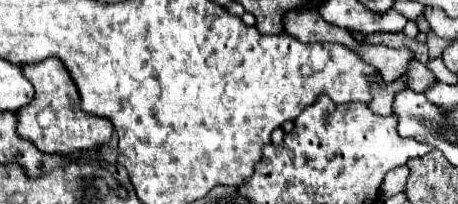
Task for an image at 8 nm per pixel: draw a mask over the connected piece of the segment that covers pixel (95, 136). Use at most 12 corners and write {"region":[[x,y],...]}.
{"region":[[60,59],[22,65],[36,87],[18,135],[44,153],[102,147],[112,123],[84,113]]}

